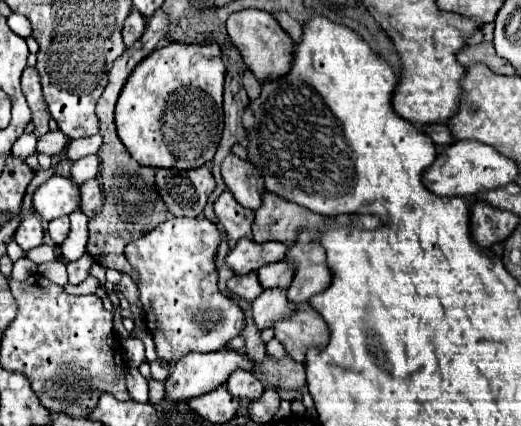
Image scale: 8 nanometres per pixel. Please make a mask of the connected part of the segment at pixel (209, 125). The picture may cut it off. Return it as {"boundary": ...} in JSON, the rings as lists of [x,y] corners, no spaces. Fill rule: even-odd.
{"boundary":[[[170,42],[168,46],[150,52],[142,62],[136,64],[116,102],[116,128],[128,152],[140,164],[152,168],[190,170],[208,164],[214,158],[224,128],[224,116],[222,116],[224,74],[226,66],[218,44]]]}

